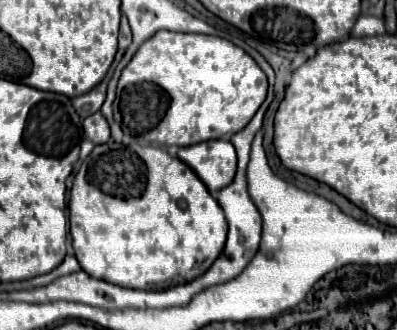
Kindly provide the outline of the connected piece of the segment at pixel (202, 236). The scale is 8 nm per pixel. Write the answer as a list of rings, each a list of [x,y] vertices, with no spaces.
[[[108,141],[96,145],[82,161],[70,189],[70,235],[80,267],[102,281],[130,289],[166,289],[200,277],[220,255],[226,243],[222,207],[208,193],[196,173],[162,147],[122,145]]]

